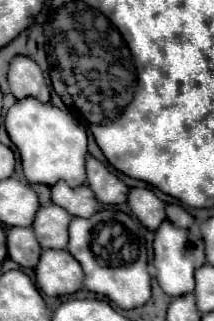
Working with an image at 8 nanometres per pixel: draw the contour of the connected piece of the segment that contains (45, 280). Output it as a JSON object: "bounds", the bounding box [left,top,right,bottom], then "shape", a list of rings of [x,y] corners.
{"bounds":[35,250,83,296],"shape":[[[43,250],[35,268],[35,280],[43,294],[67,296],[81,290],[83,270],[67,250]]]}

